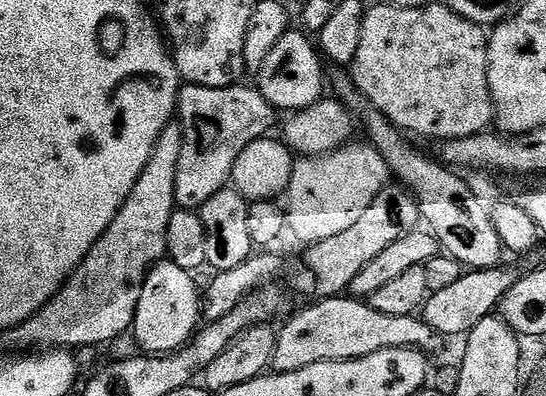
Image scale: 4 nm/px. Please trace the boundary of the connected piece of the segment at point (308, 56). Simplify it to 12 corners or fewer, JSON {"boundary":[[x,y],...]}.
{"boundary":[[291,31],[256,71],[278,111],[323,100],[324,61],[305,32]]}

